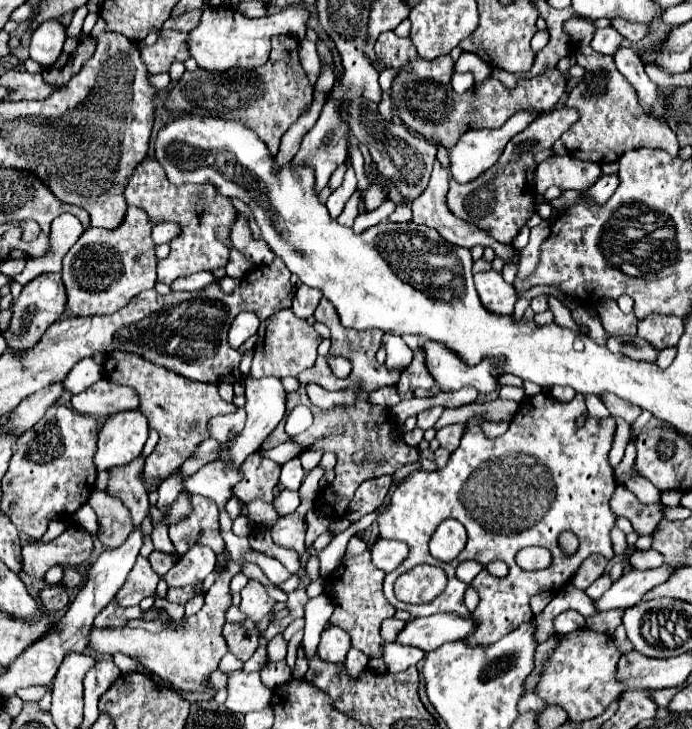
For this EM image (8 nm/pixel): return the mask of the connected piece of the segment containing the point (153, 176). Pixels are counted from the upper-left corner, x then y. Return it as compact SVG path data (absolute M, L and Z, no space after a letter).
M142 161L126 183L124 199L128 205L144 209L154 225L162 225L168 221L180 225L180 235L170 241L170 255L158 261L158 281L172 285L172 281L176 281L178 277L226 267L230 259L230 247L222 239L218 239L216 227L232 229L238 219L238 211L228 197L222 197L218 193L214 185L184 183L178 187L168 181L164 167L158 161Z

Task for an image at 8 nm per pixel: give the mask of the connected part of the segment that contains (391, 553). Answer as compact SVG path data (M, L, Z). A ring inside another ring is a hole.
M376 539L376 543L370 549L374 567L378 567L386 573L390 573L390 571L394 571L394 567L398 567L398 563L406 557L406 551L408 551L406 543L386 541L386 539Z

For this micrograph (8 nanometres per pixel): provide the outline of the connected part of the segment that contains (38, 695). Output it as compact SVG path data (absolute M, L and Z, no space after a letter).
M28 687L28 689L18 691L18 697L22 701L38 701L38 699L42 699L44 693L46 693L46 687Z

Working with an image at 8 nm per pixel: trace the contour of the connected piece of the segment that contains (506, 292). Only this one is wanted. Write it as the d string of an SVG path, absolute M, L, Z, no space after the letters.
M484 271L474 275L474 283L482 305L494 315L512 315L516 303L516 289L508 285L500 273Z

